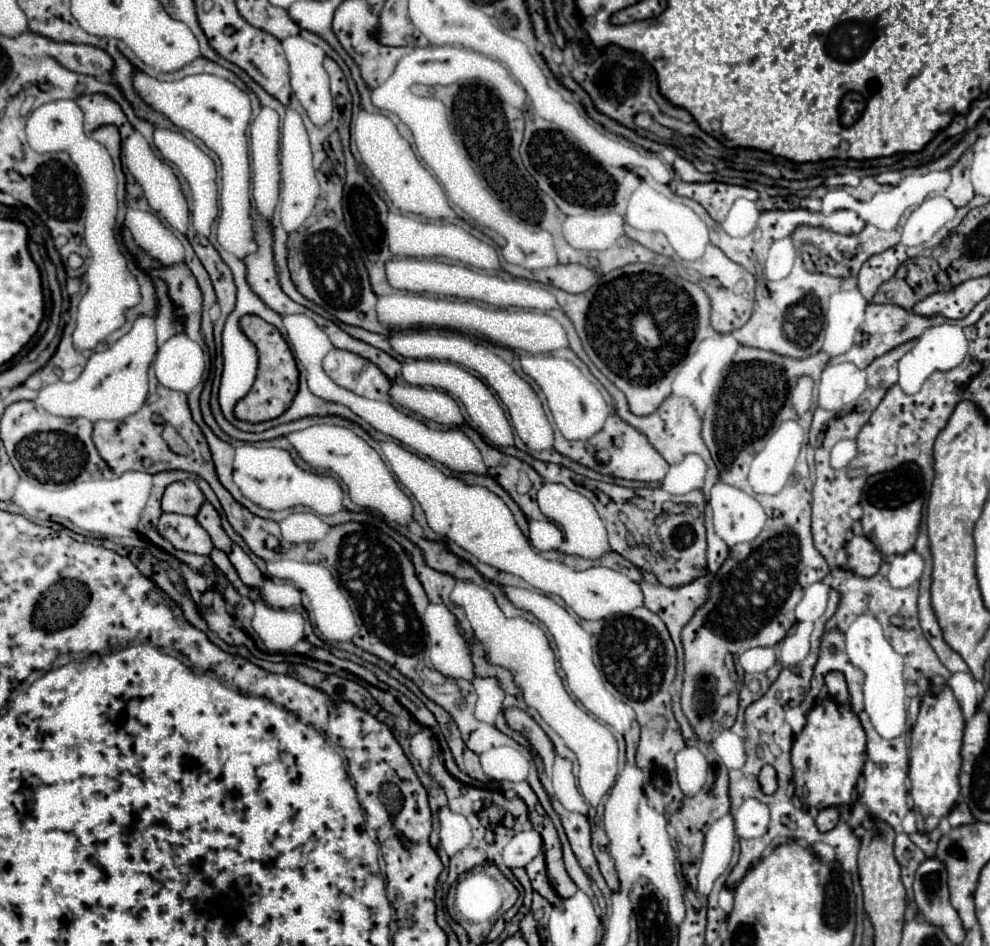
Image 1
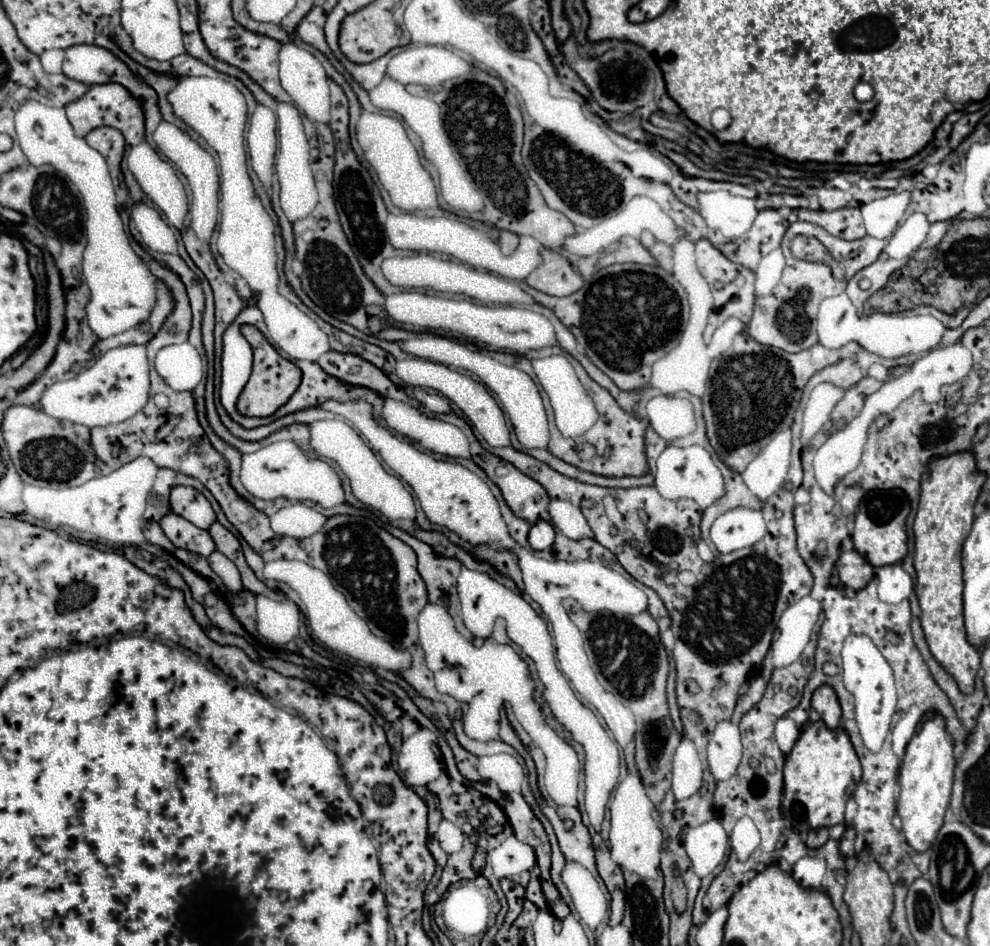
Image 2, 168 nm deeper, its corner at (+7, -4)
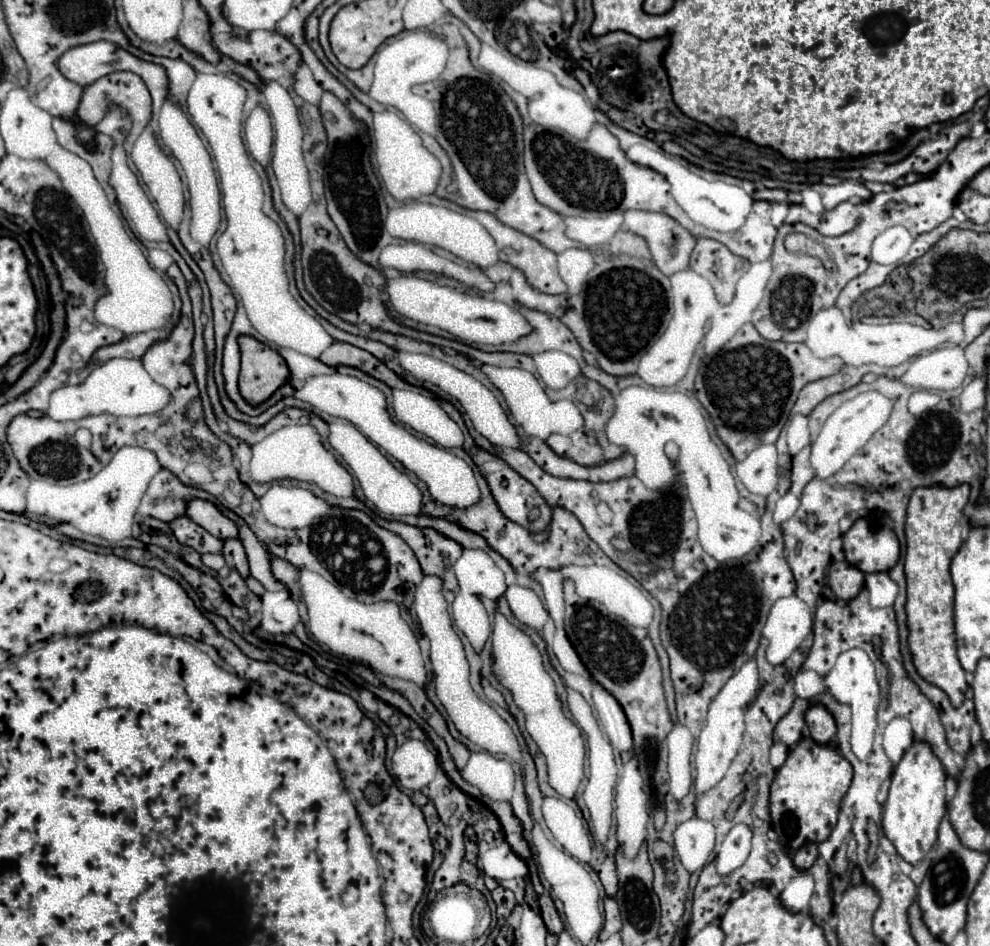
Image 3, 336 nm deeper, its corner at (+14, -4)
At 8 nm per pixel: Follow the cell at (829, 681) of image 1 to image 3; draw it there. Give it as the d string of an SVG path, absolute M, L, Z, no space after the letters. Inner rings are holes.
M811 706L809 712L805 714L805 722L809 726L809 736L817 742L817 744L831 744L837 732L835 720L833 716L827 712L825 706Z

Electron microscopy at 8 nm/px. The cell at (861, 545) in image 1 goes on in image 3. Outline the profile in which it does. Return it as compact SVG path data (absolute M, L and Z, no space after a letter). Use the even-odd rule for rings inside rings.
M833 562L829 570L829 586L839 600L853 600L863 588L865 574L849 562Z

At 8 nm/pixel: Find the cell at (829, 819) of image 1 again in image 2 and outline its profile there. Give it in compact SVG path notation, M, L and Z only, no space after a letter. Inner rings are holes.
M812 828L808 832L806 846L808 848L820 848L820 844L824 844L824 840L828 840L828 828Z

